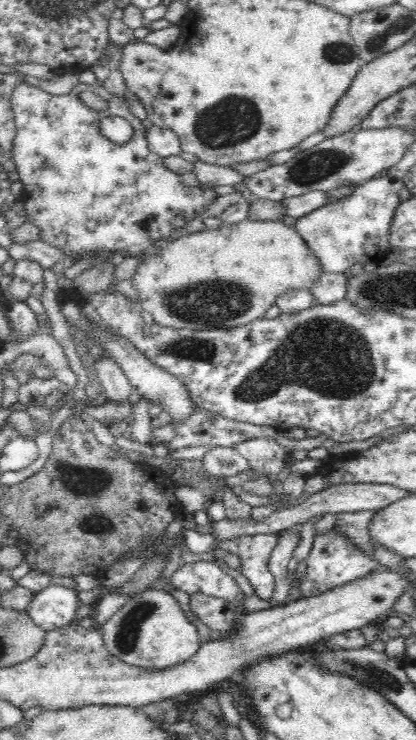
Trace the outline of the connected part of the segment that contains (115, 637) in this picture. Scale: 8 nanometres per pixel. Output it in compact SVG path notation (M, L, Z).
M147 589L122 605L101 627L110 654L126 664L145 669L165 669L192 658L200 648L196 626L184 615L168 591Z

